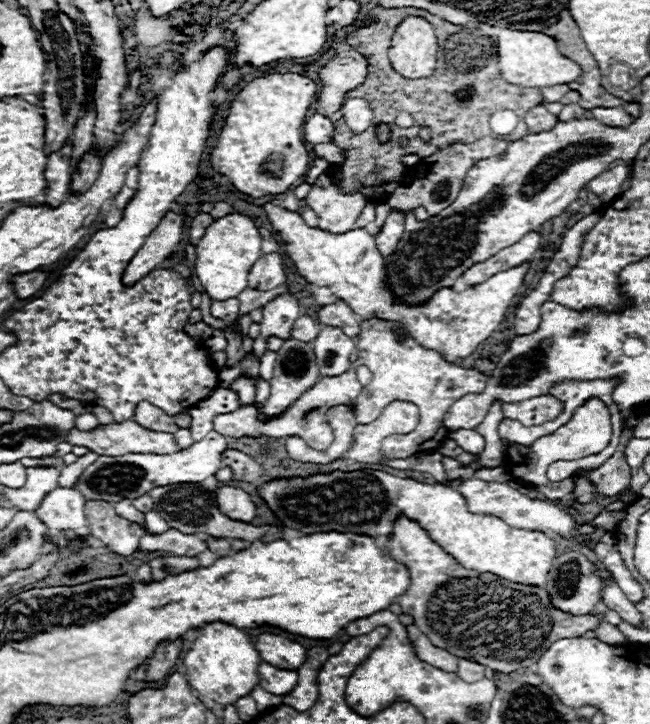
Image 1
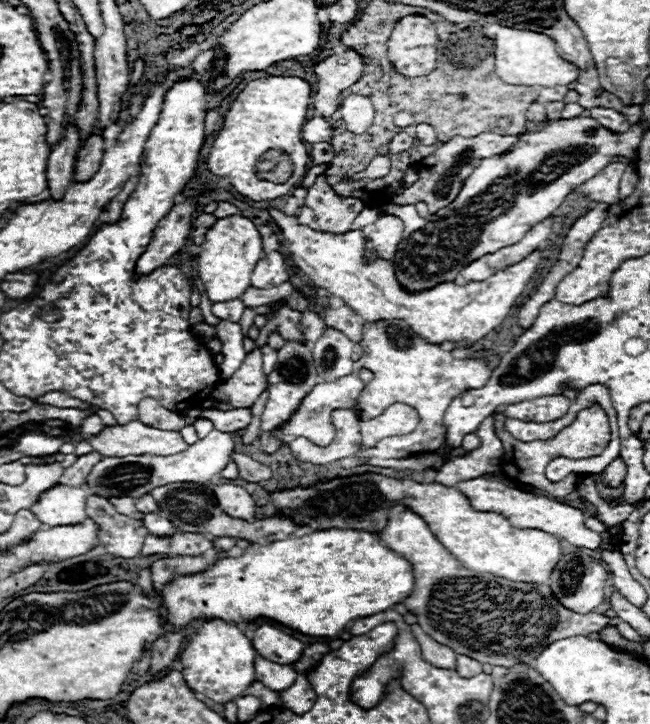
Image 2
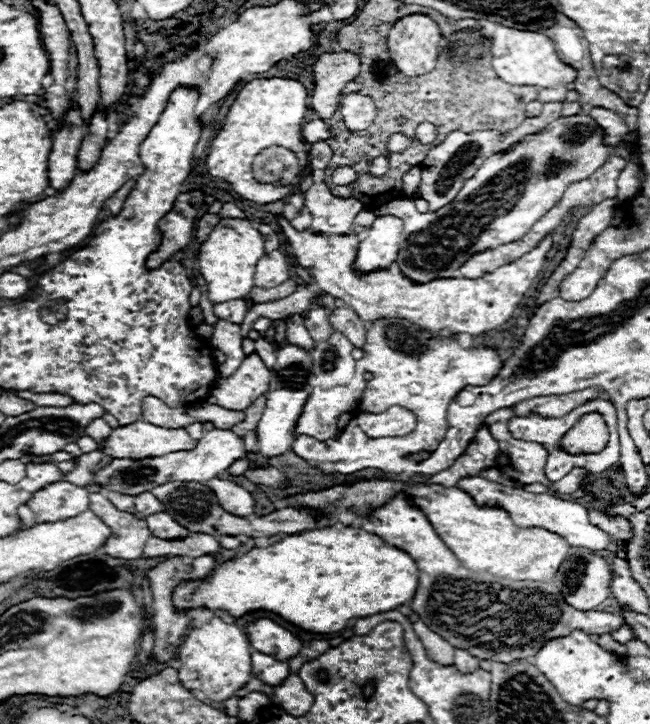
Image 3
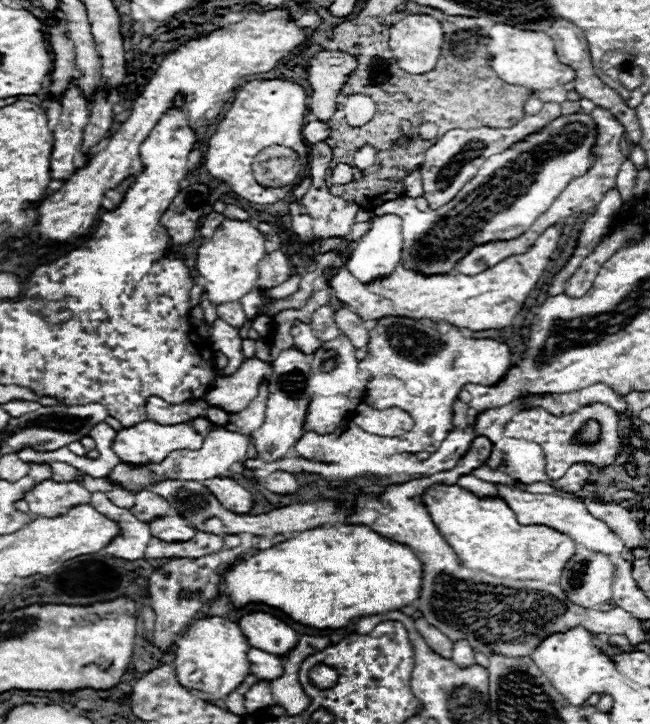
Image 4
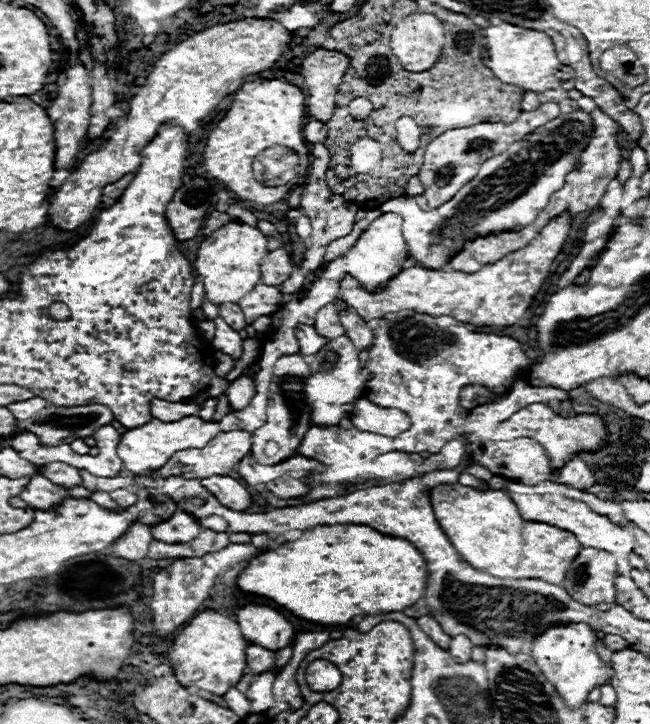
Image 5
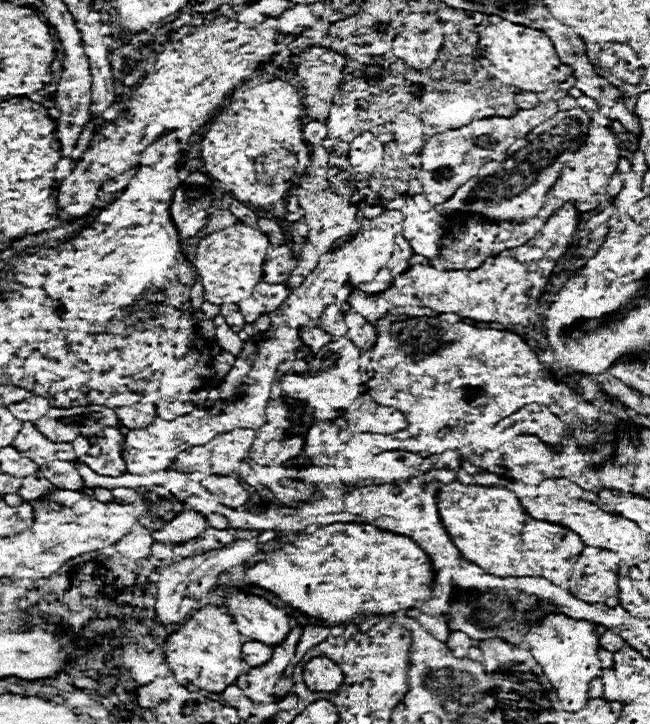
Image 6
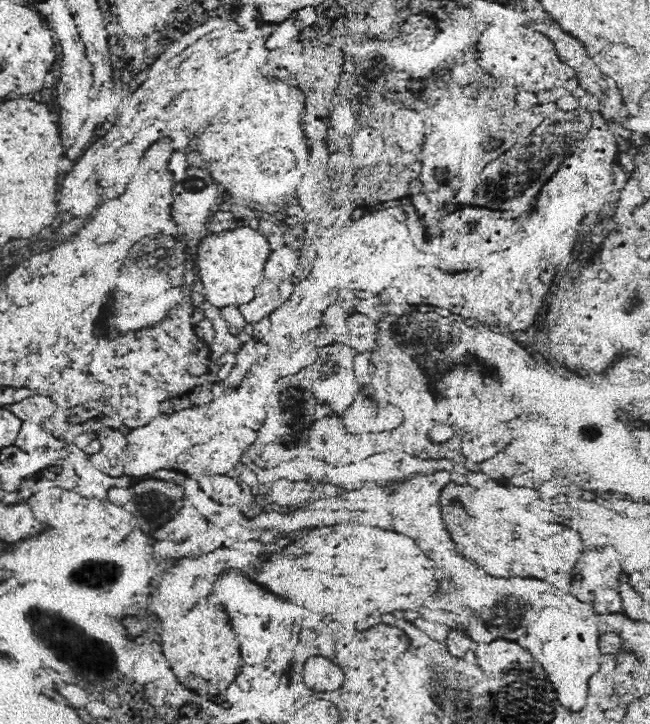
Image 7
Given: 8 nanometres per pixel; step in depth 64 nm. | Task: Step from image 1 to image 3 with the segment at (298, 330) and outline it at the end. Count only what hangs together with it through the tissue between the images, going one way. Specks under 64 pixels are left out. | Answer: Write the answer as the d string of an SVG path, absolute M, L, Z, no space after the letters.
M314 308L314 310L310 310L304 324L306 324L308 332L312 334L312 338L316 342L328 340L328 336L332 336L332 332L334 332L334 328L330 324L330 310L326 310L326 308Z

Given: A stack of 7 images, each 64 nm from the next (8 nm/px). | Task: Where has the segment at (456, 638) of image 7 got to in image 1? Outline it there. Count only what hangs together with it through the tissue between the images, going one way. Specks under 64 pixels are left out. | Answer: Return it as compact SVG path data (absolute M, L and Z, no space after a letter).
M458 658L458 676L466 682L476 682L484 676L484 666L482 664L476 664L472 660L464 660L464 658Z

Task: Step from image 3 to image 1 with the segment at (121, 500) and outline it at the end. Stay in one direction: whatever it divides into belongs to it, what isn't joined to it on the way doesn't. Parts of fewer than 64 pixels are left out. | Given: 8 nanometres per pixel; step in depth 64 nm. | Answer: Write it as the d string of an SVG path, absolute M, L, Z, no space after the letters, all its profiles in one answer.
M130 500L116 502L116 504L114 504L114 508L116 508L116 512L118 512L120 516L124 516L124 518L128 518L128 520L132 520L132 522L136 522L136 524L142 524L142 526L144 526L144 514L140 514L140 512L132 506L132 502L130 502Z

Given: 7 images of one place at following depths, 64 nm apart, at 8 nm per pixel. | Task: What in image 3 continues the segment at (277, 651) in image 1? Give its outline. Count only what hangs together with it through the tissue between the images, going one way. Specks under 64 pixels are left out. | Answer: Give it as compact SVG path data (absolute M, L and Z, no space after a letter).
M258 618L246 624L246 632L254 650L268 652L276 660L288 660L300 650L300 640L270 618Z

